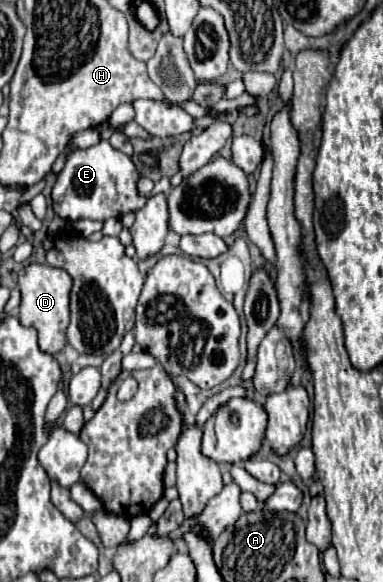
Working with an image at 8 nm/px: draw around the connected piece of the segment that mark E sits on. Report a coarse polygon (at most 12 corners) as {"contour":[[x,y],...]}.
{"contour":[[107,140],[69,150],[53,210],[67,222],[141,210],[139,174]]}

